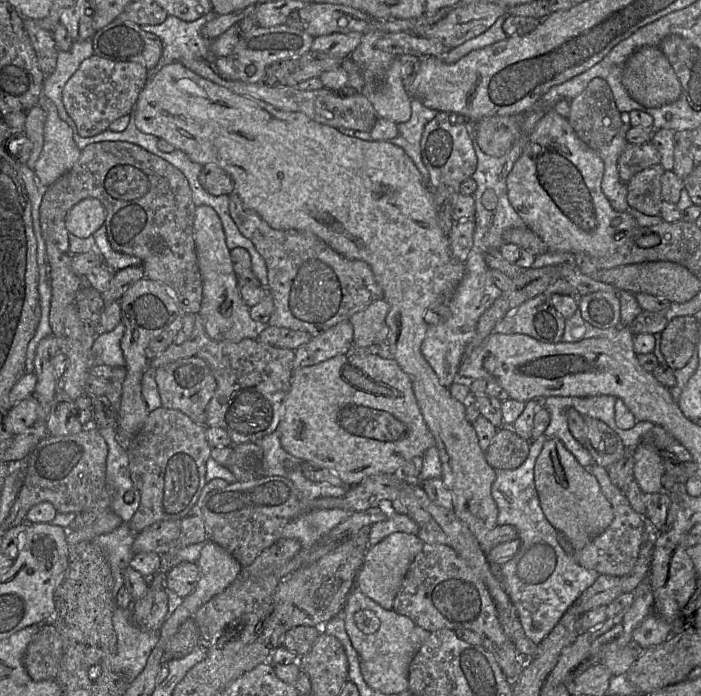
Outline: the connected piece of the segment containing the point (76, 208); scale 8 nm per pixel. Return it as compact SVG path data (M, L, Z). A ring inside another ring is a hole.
M85 198L75 204L65 215L68 233L78 238L88 238L105 222L105 209L96 198Z

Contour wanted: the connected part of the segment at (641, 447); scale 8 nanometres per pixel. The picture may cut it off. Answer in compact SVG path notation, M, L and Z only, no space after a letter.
M641 442L633 451L632 476L644 494L663 491L663 463L660 451L649 442Z

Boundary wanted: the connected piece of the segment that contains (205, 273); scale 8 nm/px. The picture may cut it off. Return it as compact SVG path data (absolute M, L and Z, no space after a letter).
M207 205L196 206L193 237L202 279L202 301L199 315L204 329L211 340L240 342L256 339L261 326L250 316L250 308L240 296L230 250L226 245L225 233L216 211Z

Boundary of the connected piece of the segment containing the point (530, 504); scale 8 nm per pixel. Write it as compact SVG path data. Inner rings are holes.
M539 435L526 442L526 451L522 463L513 470L493 469L490 487L491 496L497 507L497 525L511 525L516 529L519 546L516 552L497 569L502 586L515 607L517 617L526 637L538 645L553 629L565 611L572 605L579 593L592 584L598 574L575 564L558 541L557 530L545 518L538 500L533 480L533 467L542 445L547 438Z

